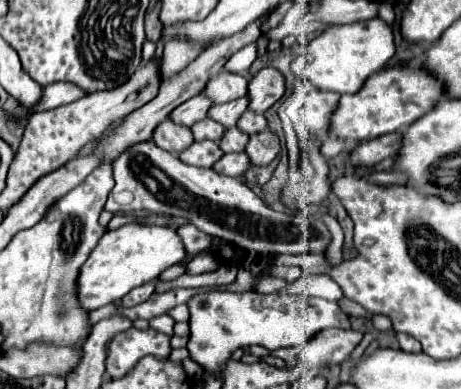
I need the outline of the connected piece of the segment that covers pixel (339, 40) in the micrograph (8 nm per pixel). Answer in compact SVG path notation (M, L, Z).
M381 18L353 24L333 24L319 38L307 46L307 66L305 78L319 90L337 92L337 94L355 94L363 82L385 68L389 58L395 54L391 26Z

